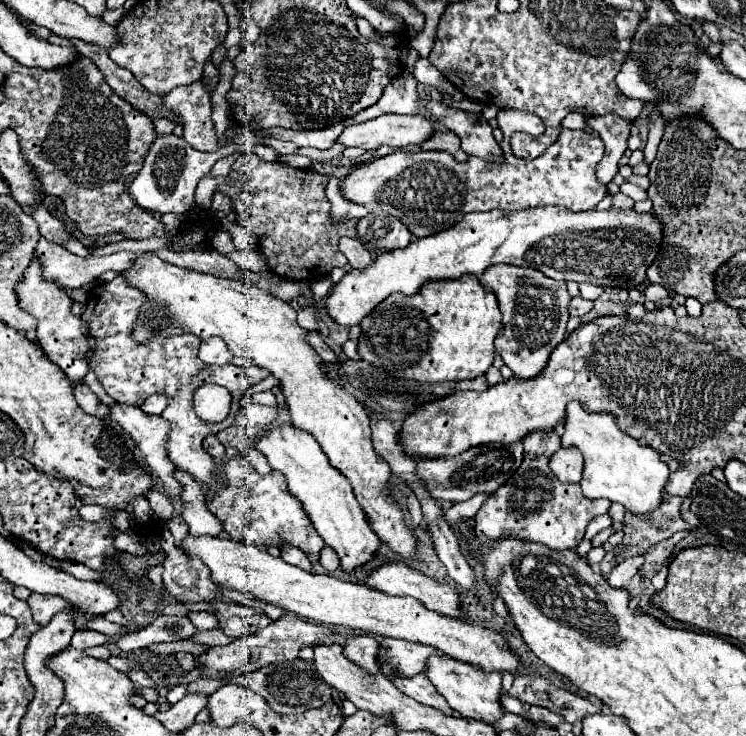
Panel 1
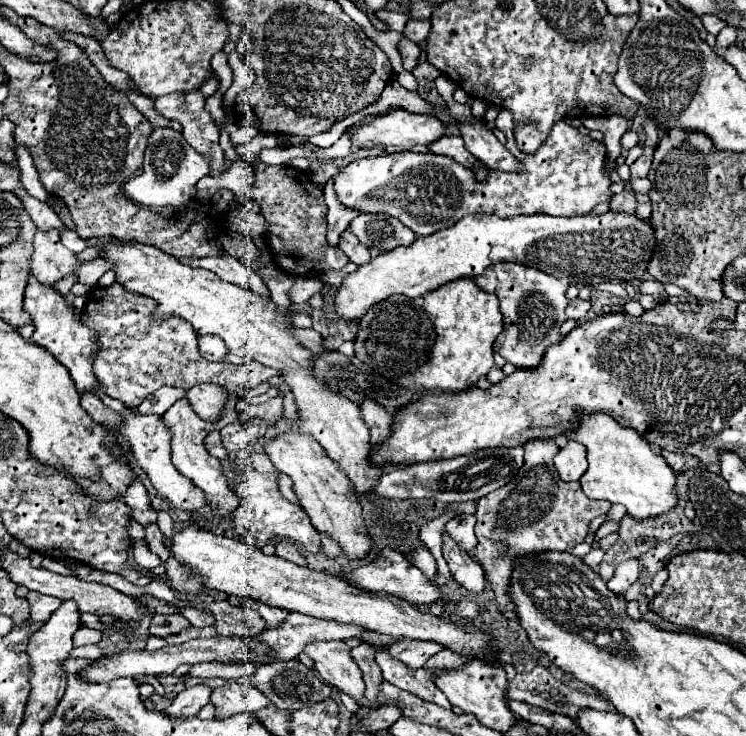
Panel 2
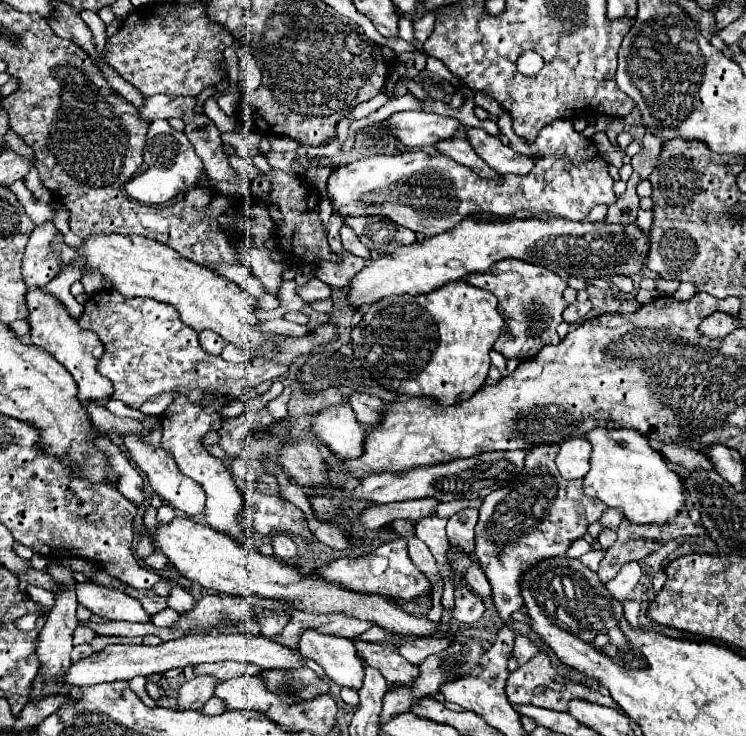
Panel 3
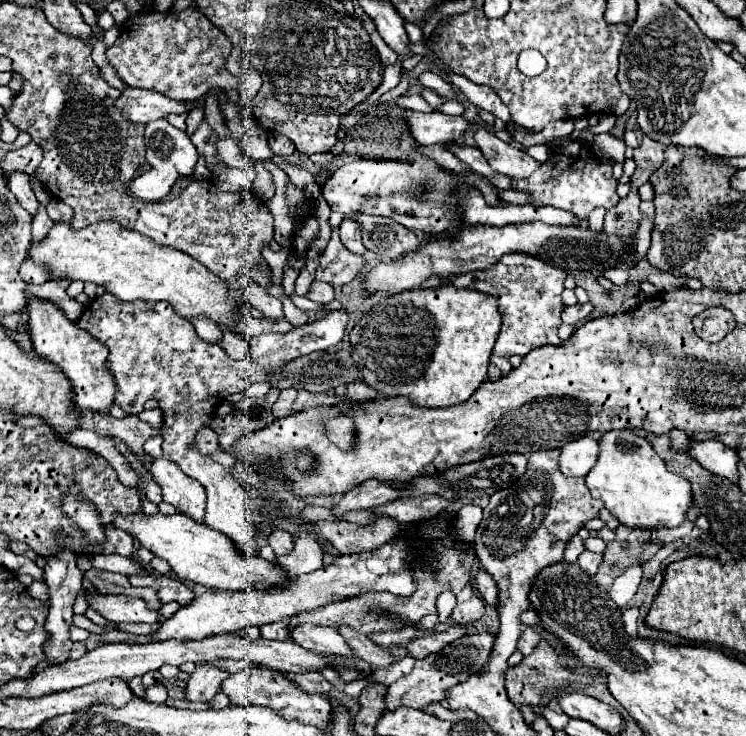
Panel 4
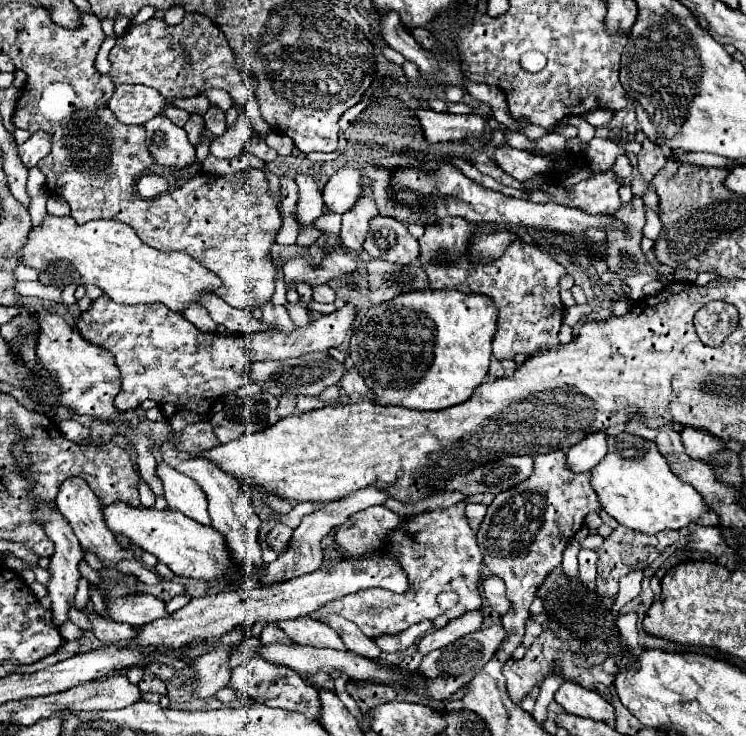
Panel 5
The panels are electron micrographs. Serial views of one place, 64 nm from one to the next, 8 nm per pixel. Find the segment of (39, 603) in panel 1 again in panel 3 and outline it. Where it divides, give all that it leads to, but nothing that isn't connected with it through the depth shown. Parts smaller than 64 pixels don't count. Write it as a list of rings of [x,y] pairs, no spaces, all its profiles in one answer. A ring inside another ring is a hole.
[[[28,586],[28,596],[32,598],[32,600],[36,600],[42,608],[46,608],[46,610],[50,610],[52,606],[54,606],[54,594],[52,592],[48,592],[48,590],[44,590],[44,588],[36,588],[36,586]],[[40,612],[27,614],[16,620],[15,625],[19,630],[31,631],[35,628],[36,621],[40,616]]]

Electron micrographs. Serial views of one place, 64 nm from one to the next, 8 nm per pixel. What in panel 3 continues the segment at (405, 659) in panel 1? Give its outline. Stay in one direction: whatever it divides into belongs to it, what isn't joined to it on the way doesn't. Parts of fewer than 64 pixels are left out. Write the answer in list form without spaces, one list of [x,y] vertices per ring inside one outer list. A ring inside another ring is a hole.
[[[424,636],[424,638],[414,638],[414,640],[406,640],[398,646],[398,654],[404,656],[410,664],[420,664],[426,656],[430,654],[436,654],[444,648],[448,648],[452,642],[450,636],[444,636],[444,638],[436,638],[436,636]]]

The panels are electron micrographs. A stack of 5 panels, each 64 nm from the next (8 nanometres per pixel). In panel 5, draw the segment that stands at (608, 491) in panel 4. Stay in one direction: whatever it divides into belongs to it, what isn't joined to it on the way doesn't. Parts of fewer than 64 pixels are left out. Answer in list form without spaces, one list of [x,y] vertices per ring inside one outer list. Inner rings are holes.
[[[616,434],[608,438],[608,454],[592,470],[592,488],[596,490],[602,508],[622,526],[656,534],[662,530],[680,530],[690,522],[698,522],[710,508],[704,506],[702,496],[668,468],[668,460],[660,454],[654,442],[632,434]]]

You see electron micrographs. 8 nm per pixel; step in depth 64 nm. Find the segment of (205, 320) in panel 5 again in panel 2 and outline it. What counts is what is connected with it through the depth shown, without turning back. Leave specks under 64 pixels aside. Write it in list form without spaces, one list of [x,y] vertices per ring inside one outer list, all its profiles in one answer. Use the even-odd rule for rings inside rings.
[[[208,334],[208,336],[200,336],[198,338],[200,342],[200,354],[212,362],[216,360],[224,360],[224,354],[228,352],[224,340],[220,340],[220,336],[214,336],[214,334]]]

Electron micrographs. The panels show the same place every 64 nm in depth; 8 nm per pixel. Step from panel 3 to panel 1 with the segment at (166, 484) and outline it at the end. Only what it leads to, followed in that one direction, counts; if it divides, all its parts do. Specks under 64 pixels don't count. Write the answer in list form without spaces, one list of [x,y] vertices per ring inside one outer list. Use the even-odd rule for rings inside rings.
[[[116,404],[116,406],[112,406],[112,408],[110,408],[110,418],[116,420],[116,422],[132,436],[136,448],[142,452],[142,456],[144,456],[144,460],[146,460],[146,464],[148,464],[148,468],[150,468],[150,476],[158,480],[160,490],[162,490],[166,496],[170,496],[170,498],[182,502],[182,490],[184,490],[184,486],[178,484],[178,480],[176,480],[176,476],[174,476],[174,470],[176,470],[176,468],[174,468],[174,464],[168,460],[168,450],[166,450],[168,432],[170,432],[168,422],[166,422],[162,416],[144,414],[138,406],[128,406],[128,404]]]

